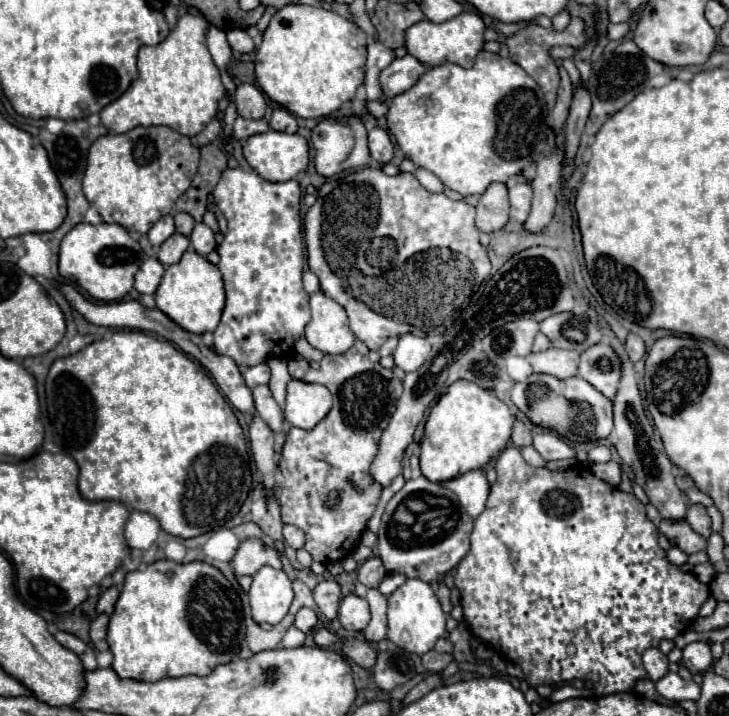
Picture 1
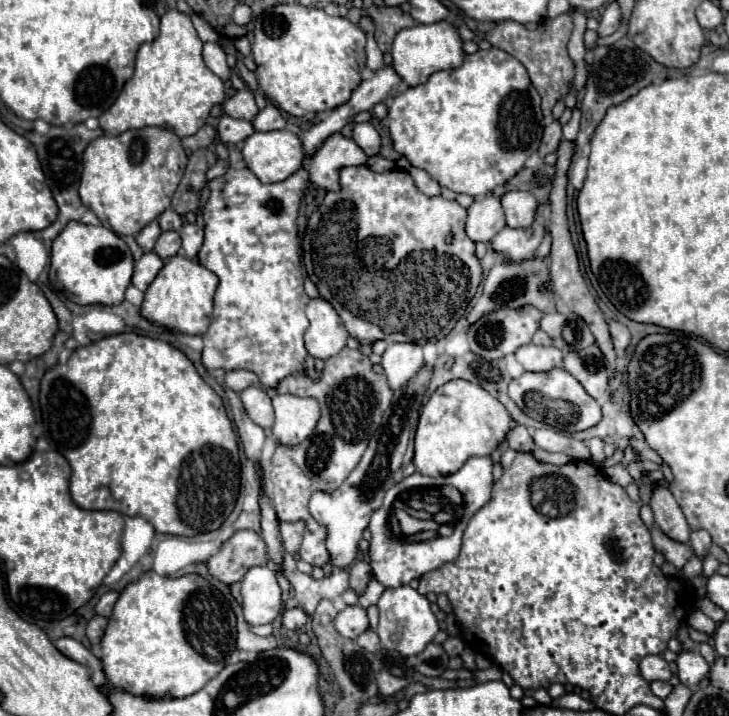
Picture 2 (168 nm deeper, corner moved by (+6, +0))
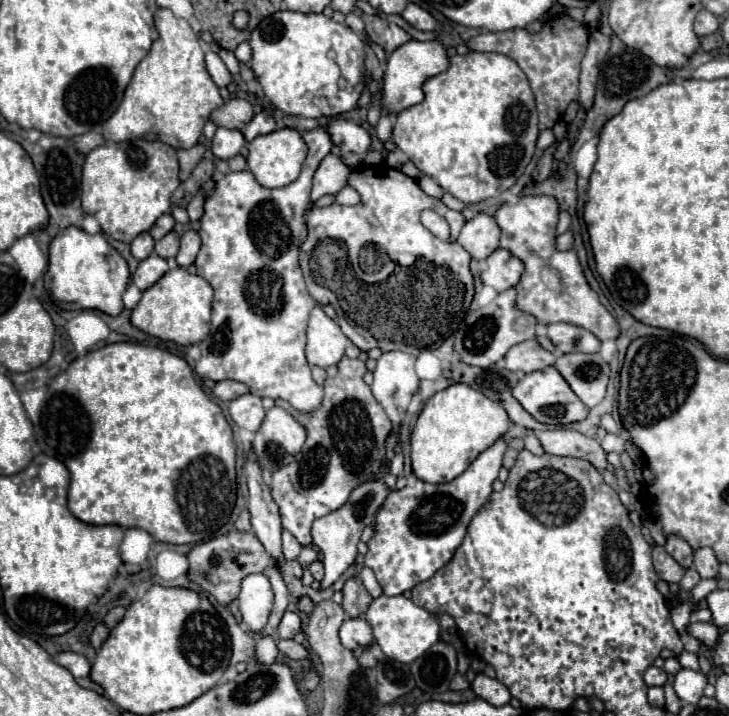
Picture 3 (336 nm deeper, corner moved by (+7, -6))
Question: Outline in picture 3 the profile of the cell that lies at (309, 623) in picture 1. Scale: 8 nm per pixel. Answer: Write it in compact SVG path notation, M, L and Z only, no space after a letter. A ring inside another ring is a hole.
M285 612L279 624L279 638L293 638L301 630L301 618L297 612Z

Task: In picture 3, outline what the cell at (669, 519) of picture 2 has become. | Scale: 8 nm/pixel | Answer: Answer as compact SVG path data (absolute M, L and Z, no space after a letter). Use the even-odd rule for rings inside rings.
M671 534L667 536L667 542L665 542L665 550L683 566L683 568L689 568L693 564L693 548L679 536Z

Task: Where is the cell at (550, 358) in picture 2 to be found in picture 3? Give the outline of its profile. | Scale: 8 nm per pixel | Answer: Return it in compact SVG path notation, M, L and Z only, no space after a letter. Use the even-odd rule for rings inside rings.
M527 340L517 346L513 346L507 356L505 356L505 366L513 372L521 370L525 374L535 372L535 370L545 370L555 364L555 354L543 350L537 340Z

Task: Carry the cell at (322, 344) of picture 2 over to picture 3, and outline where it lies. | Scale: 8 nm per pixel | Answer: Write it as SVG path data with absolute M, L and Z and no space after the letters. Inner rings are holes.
M319 306L311 310L309 326L307 326L307 362L311 366L329 368L339 364L345 354L347 336L341 332L339 324L329 318Z

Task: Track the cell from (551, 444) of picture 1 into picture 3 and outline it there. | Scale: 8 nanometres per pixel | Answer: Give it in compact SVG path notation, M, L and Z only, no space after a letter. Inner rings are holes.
M569 428L545 430L539 434L539 442L547 454L553 456L571 456L579 460L591 462L597 470L607 468L607 454L599 446L599 442L591 436L579 434Z

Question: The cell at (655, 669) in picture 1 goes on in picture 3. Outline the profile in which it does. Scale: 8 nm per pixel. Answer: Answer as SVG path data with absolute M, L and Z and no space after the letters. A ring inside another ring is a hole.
M649 666L643 674L643 680L647 686L663 686L667 682L667 674L665 674L665 670L661 670L657 666Z

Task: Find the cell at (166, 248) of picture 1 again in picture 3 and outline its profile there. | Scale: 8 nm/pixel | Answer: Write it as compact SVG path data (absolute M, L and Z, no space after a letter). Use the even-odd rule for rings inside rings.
M169 232L167 236L155 242L155 254L165 260L177 256L177 252L179 252L179 236L175 232Z

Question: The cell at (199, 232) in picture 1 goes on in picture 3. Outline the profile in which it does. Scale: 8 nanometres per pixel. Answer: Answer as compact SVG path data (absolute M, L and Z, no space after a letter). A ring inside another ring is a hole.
M187 230L183 236L181 236L181 248L179 248L179 254L177 254L177 264L181 268L187 268L195 262L195 256L199 252L199 246L201 246L201 238L195 230Z

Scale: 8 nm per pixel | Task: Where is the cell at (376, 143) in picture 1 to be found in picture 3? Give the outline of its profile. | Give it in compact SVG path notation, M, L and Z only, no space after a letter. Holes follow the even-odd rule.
M333 120L327 124L333 144L341 148L341 154L359 154L365 156L371 150L371 136L367 130L355 122Z

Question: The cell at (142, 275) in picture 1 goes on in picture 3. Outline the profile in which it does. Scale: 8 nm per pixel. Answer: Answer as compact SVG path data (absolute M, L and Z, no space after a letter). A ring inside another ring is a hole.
M151 254L149 258L139 262L139 268L133 274L133 284L139 290L147 290L149 286L153 286L163 274L167 272L167 262L161 260L161 256Z

